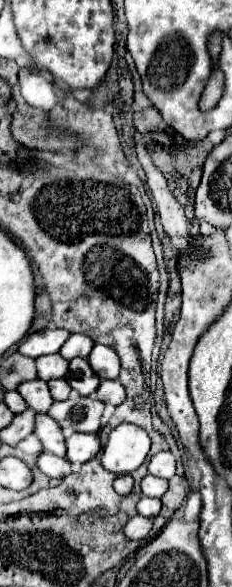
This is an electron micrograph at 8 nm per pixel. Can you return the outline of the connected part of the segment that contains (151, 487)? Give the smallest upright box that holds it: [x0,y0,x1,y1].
[141,475,167,497]

